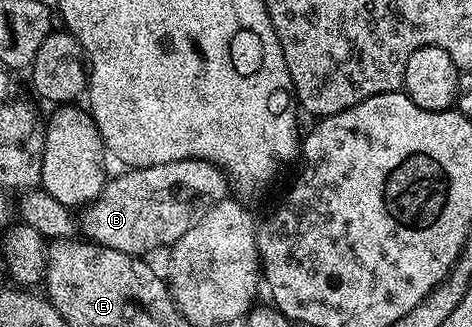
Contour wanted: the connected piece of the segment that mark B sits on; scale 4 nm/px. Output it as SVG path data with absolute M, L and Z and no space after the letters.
M202 158L129 168L121 173L125 174L110 177L101 195L80 211L79 230L90 242L134 256L148 255L148 250L160 246L172 247L206 210L231 194L225 173Z

